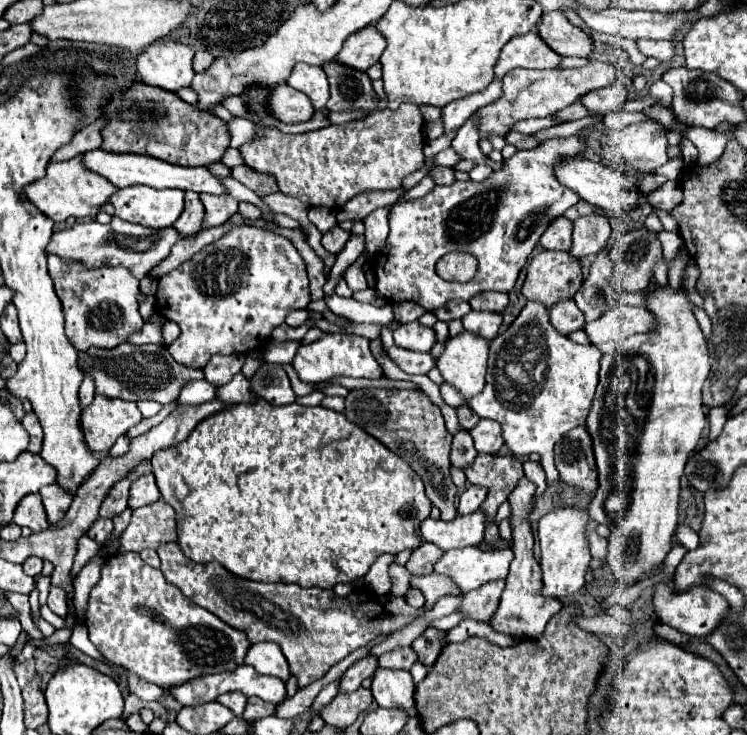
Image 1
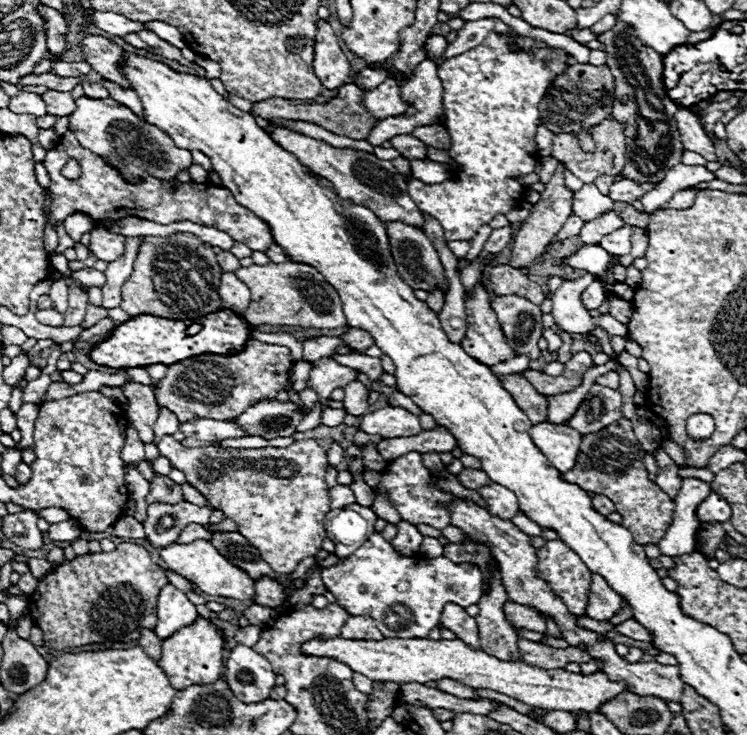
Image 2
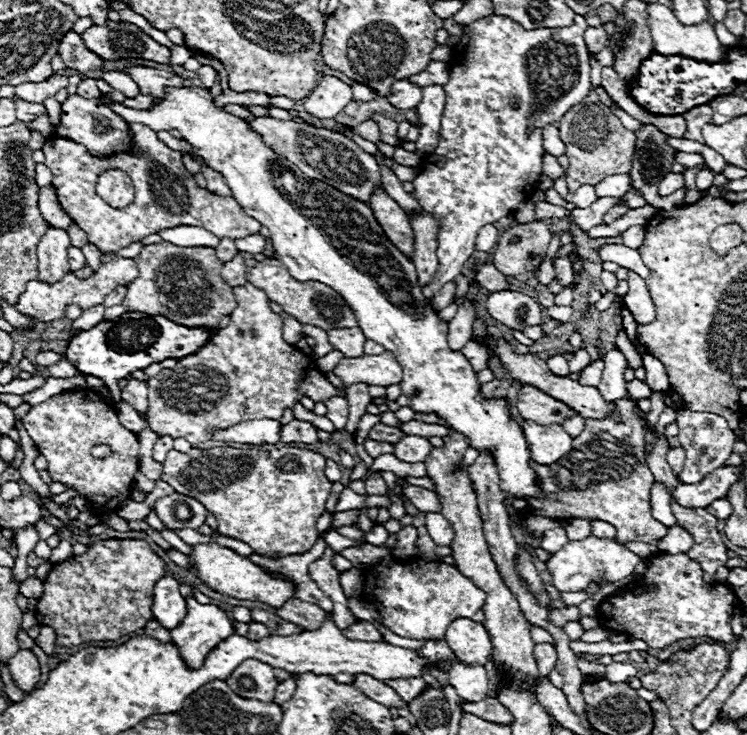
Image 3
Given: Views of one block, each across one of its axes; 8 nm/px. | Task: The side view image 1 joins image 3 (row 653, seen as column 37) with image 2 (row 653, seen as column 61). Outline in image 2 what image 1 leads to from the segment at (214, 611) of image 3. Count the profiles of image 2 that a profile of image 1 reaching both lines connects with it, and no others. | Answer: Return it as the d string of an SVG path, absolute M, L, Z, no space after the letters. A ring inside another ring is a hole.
M198 616L194 624L180 628L162 642L162 658L158 660L158 664L162 664L162 670L170 676L174 688L182 690L188 688L190 684L206 684L206 682L212 684L214 680L218 680L224 674L222 652L224 652L222 630L214 622Z

